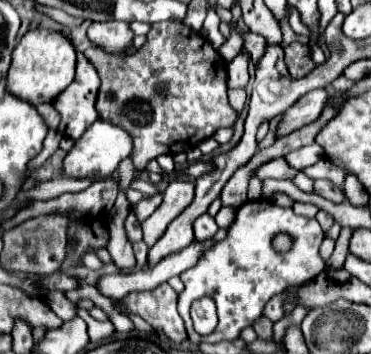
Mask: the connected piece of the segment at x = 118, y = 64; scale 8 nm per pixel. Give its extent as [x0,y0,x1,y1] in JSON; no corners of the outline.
[84,22,238,168]

